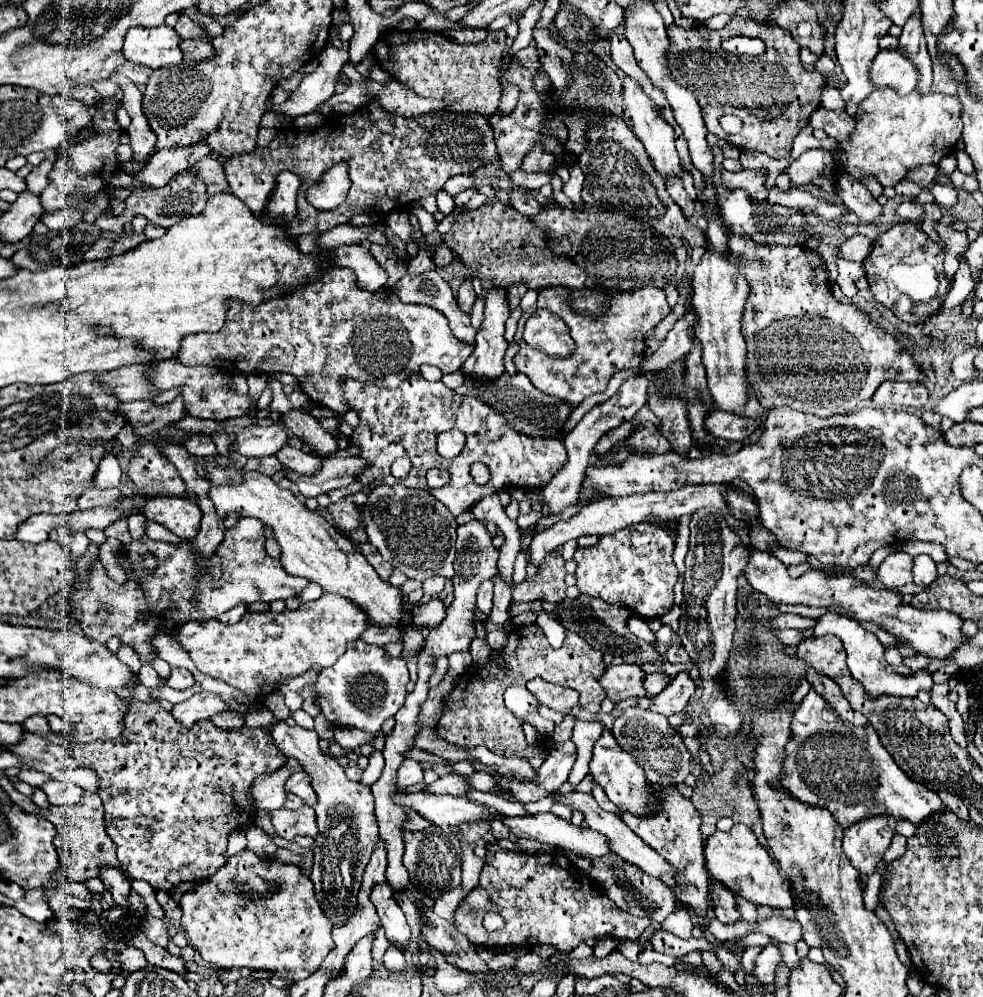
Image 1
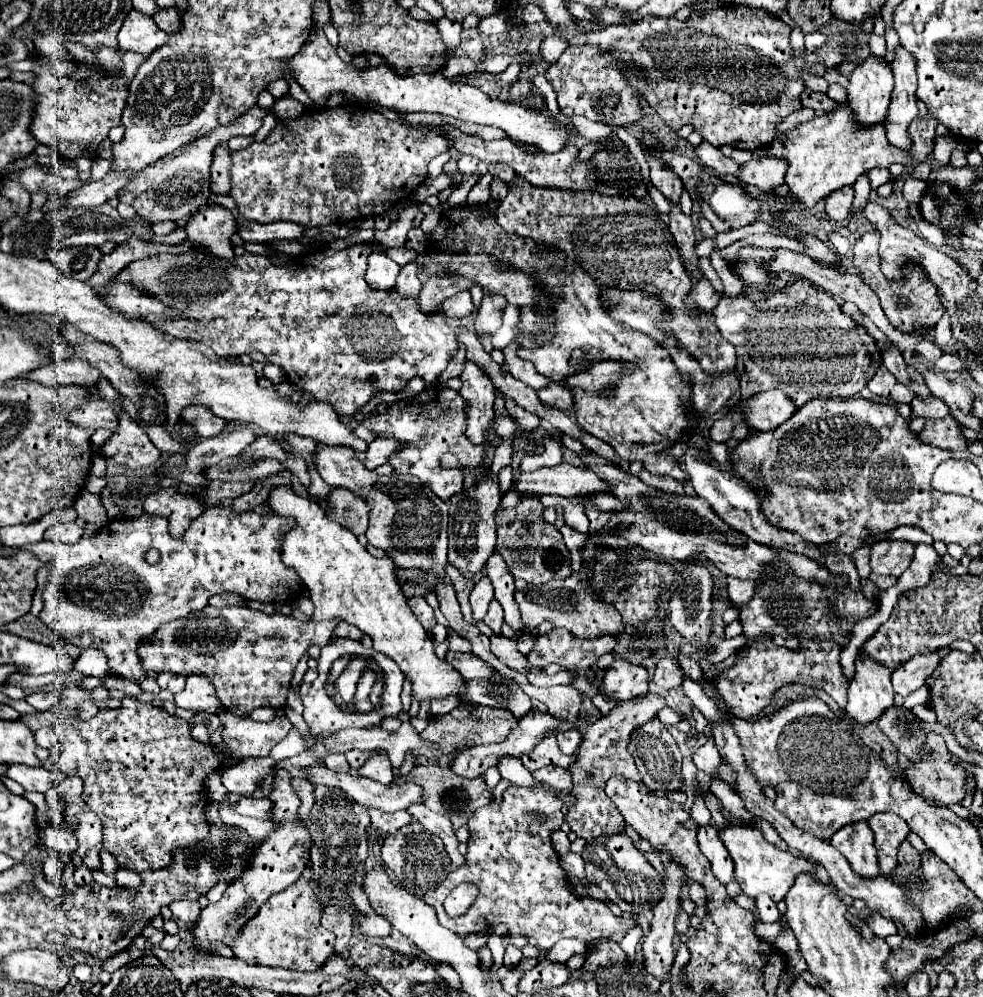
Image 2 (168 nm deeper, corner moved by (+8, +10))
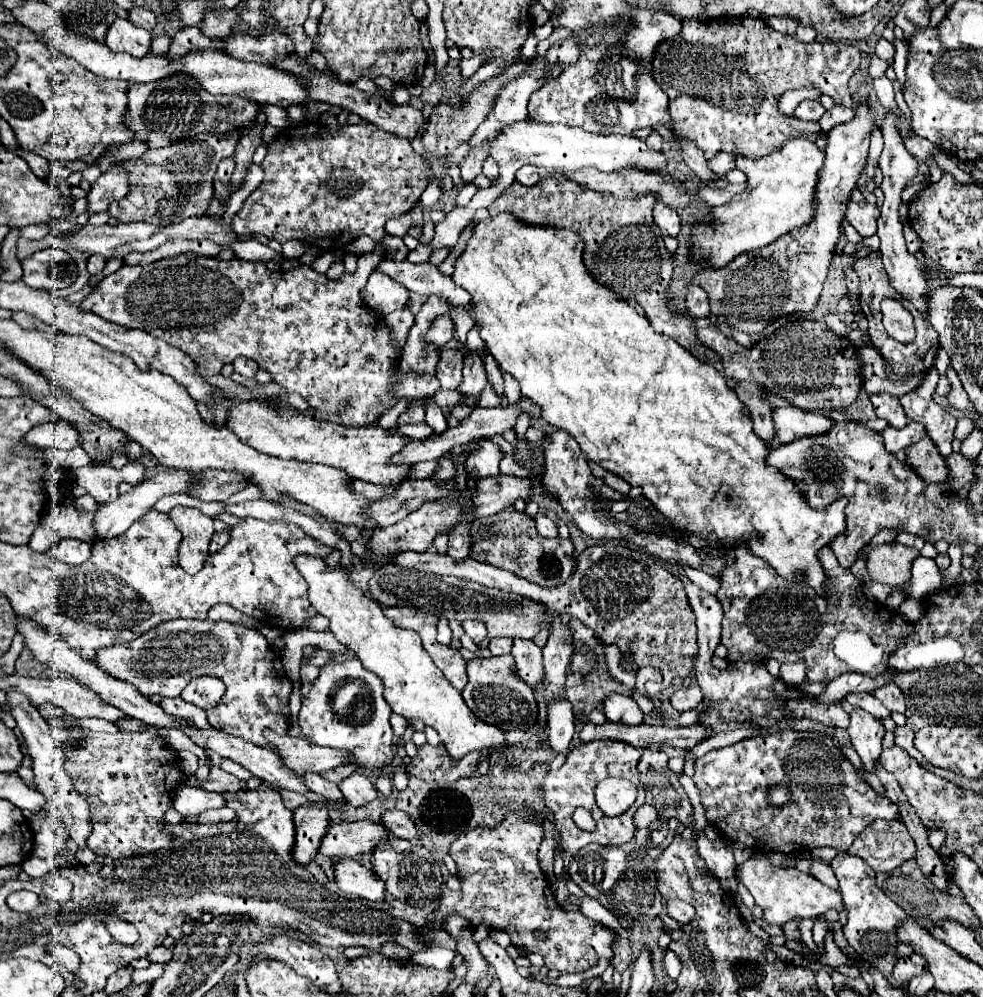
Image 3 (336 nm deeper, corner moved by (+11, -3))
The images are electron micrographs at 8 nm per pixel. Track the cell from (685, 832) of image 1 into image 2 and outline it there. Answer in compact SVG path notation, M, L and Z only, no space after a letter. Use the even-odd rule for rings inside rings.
M660 854L660 860L664 862L664 896L654 908L654 918L652 918L652 930L642 942L644 950L644 964L650 974L654 974L660 980L666 980L670 974L670 966L674 962L674 940L678 938L676 934L676 918L680 912L680 890L686 884L686 876L682 876L682 866L676 866L676 862L670 862L670 854Z

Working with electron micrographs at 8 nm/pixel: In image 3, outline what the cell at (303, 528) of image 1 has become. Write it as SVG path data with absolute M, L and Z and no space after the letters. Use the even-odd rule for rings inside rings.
M301 555L295 559L295 567L309 583L309 601L315 611L331 621L329 629L335 639L351 649L361 665L383 681L383 699L389 703L389 707L401 717L415 717L433 727L439 733L441 743L445 745L451 759L461 759L471 751L487 749L489 753L479 761L477 767L479 773L487 773L487 767L493 765L499 751L507 747L505 733L499 727L479 721L471 713L461 693L445 679L441 669L423 649L419 635L415 631L395 627L383 615L381 605L369 599L361 589L351 583L349 573L345 573L341 565L333 571L327 571L325 559Z

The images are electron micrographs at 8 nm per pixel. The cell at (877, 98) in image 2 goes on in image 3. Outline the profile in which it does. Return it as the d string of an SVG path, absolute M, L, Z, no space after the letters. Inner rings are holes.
M861 103L857 105L855 117L851 121L837 125L827 133L825 163L819 171L819 183L815 187L817 207L813 219L807 225L789 231L767 247L737 255L723 269L705 269L691 279L693 285L699 285L707 291L713 315L725 317L727 323L743 333L757 335L779 317L809 313L815 309L835 247L839 243L843 203L847 203L851 197L851 191L857 187L857 181L867 163L867 149L873 127L875 111L871 105Z

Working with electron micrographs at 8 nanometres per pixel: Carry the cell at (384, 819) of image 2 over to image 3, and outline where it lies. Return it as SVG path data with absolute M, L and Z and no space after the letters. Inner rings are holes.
M333 821L325 833L319 853L325 857L355 857L371 853L389 833L381 823L373 821Z

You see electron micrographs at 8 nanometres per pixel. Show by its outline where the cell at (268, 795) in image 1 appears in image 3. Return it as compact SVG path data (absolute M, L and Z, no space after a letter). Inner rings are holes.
M179 787L175 791L175 809L181 815L199 815L213 807L223 807L225 799L221 793L209 793L201 787Z

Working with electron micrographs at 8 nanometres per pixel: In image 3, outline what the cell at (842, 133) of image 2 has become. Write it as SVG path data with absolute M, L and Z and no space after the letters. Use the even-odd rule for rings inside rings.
M791 139L781 151L763 159L747 159L737 155L737 169L747 175L747 189L733 197L731 203L715 207L705 221L695 221L689 251L693 265L711 269L725 267L739 253L753 251L773 243L787 231L805 225L815 213L817 173L825 161L825 151L809 139Z

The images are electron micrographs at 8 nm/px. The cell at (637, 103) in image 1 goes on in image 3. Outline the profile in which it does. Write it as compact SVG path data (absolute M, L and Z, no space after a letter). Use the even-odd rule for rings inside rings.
M657 203L655 211L653 211L653 217L655 217L655 225L661 231L665 231L671 237L679 235L679 231L681 231L681 217L679 217L679 213L675 209L667 207L665 203Z

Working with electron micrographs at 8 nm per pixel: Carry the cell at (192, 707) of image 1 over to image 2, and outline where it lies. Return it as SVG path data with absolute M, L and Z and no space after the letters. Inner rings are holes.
M188 676L186 688L174 696L176 706L186 710L202 710L208 714L220 714L222 704L218 702L216 690L206 676Z

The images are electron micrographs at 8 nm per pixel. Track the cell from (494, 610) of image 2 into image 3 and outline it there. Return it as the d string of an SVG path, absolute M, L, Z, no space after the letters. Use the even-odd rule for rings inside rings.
M495 637L489 641L489 651L491 651L491 655L507 655L511 651L511 643L513 643L513 639Z

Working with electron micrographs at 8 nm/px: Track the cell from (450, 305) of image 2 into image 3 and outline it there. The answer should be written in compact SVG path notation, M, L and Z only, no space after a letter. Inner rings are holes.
M441 315L435 319L435 323L431 325L429 333L427 333L427 341L433 343L435 347L445 347L453 337L453 321L449 315Z

